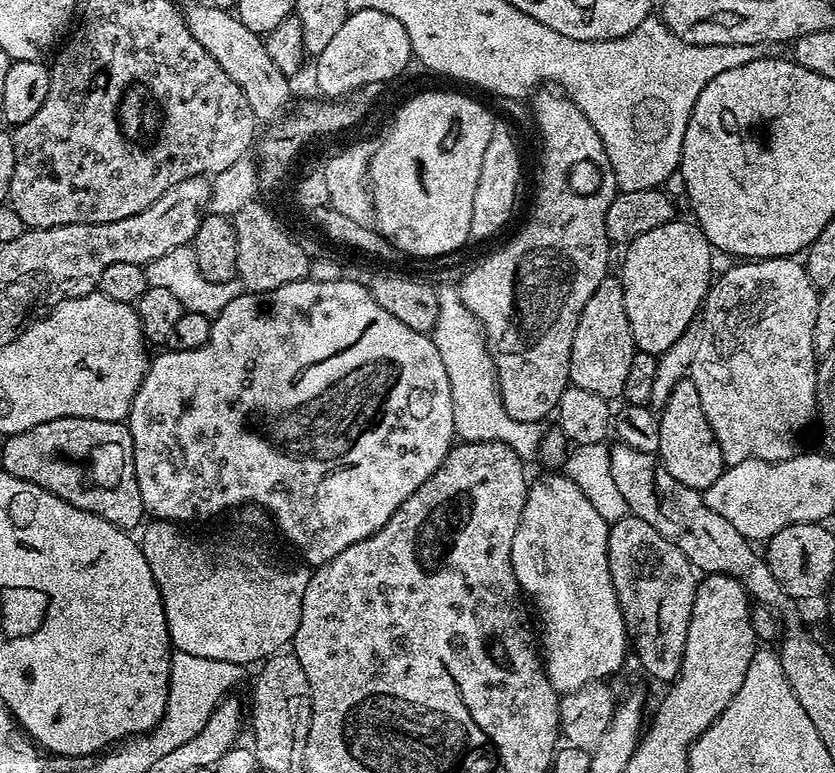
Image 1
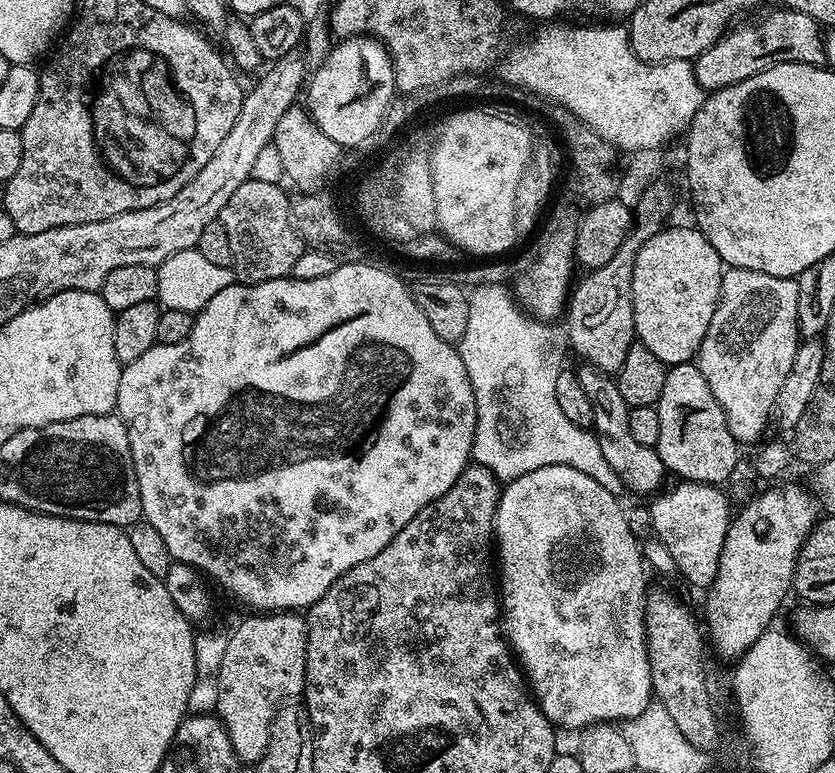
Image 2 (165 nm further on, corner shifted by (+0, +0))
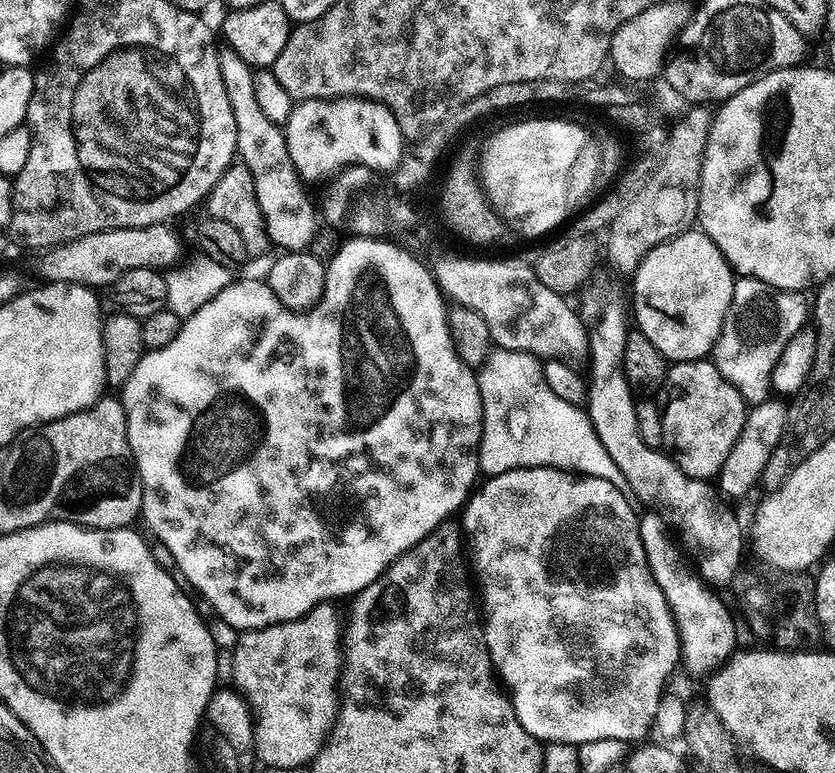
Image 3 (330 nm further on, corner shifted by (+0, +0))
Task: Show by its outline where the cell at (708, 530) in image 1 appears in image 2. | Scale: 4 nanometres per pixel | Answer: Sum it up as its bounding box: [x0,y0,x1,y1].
[577,365,666,494]

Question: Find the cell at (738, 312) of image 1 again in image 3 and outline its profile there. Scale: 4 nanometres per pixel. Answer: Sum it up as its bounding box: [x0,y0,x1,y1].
[710,276,810,406]

